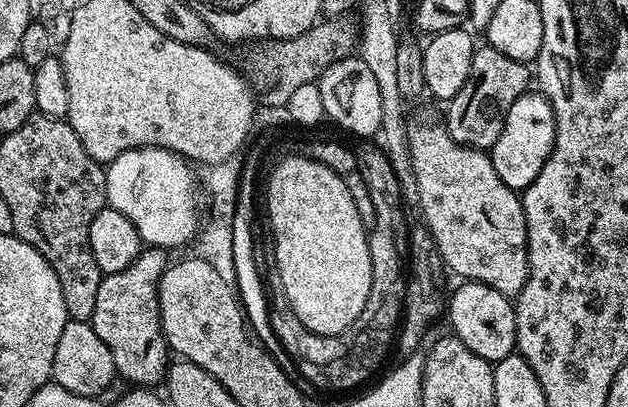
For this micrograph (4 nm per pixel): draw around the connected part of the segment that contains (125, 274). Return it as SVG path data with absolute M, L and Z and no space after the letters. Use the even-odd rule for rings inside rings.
M144 247L141 248L138 259L134 259L134 263L126 267L126 271L110 273L100 278L98 299L94 303L94 315L90 324L98 333L98 338L113 353L119 380L129 381L127 384L132 387L159 386L169 369L170 350L164 342L158 303L158 287L169 264L170 257L165 250Z

